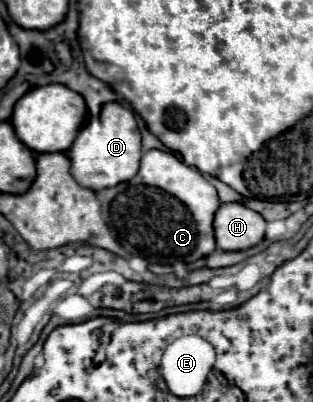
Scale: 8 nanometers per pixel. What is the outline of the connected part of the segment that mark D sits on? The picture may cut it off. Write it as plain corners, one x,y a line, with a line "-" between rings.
105,103
101,115
92,117
81,128
81,133
73,141
67,155
71,159
71,175
77,179
79,185
93,191
115,187
117,183
133,179
141,159
141,133
135,115
121,103

